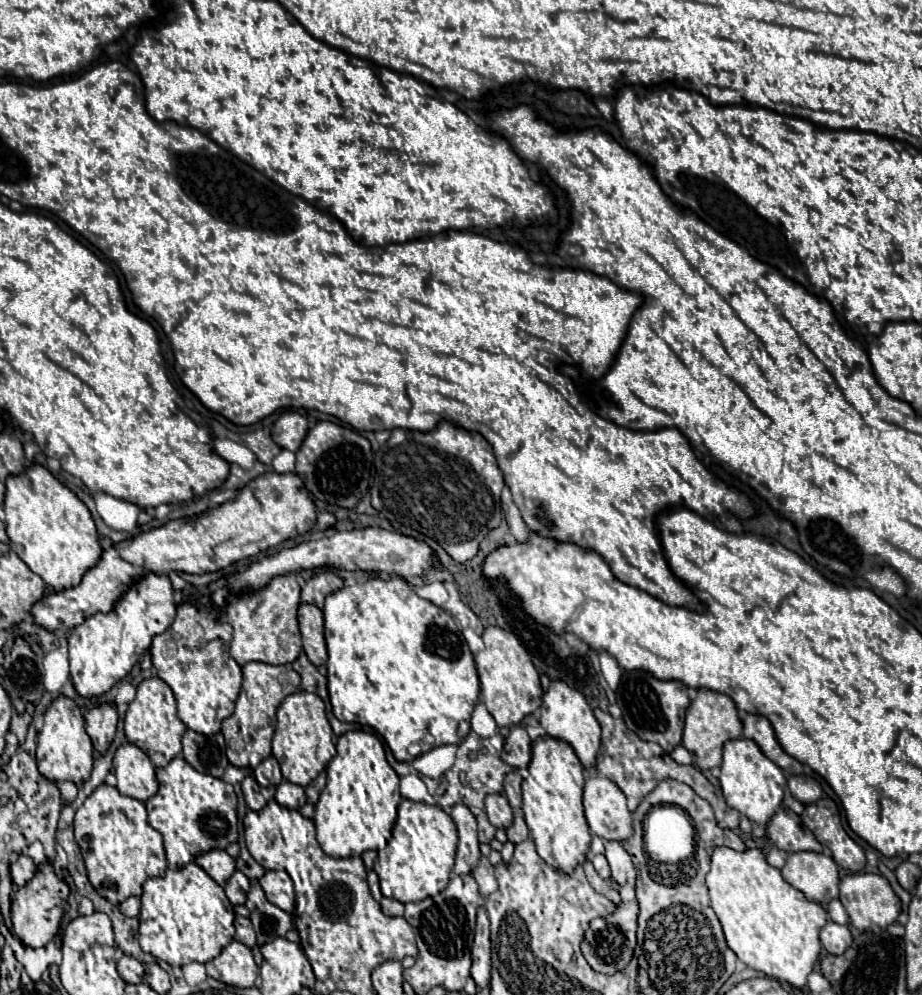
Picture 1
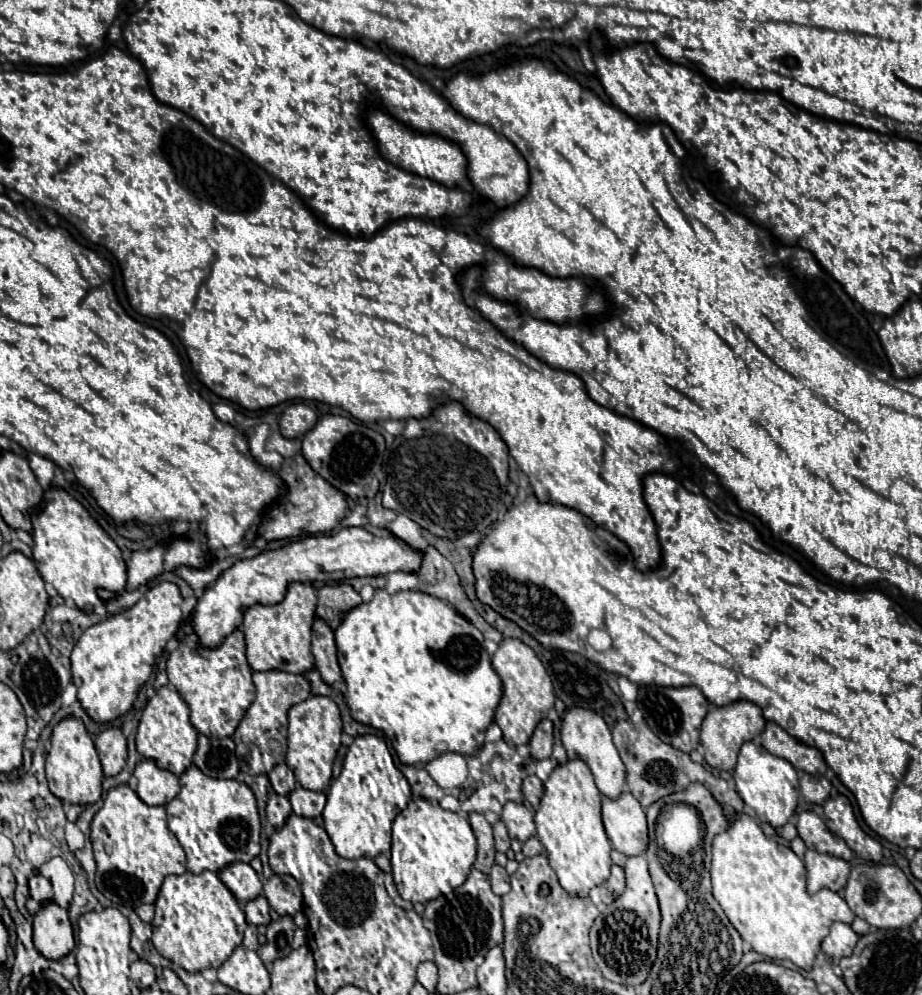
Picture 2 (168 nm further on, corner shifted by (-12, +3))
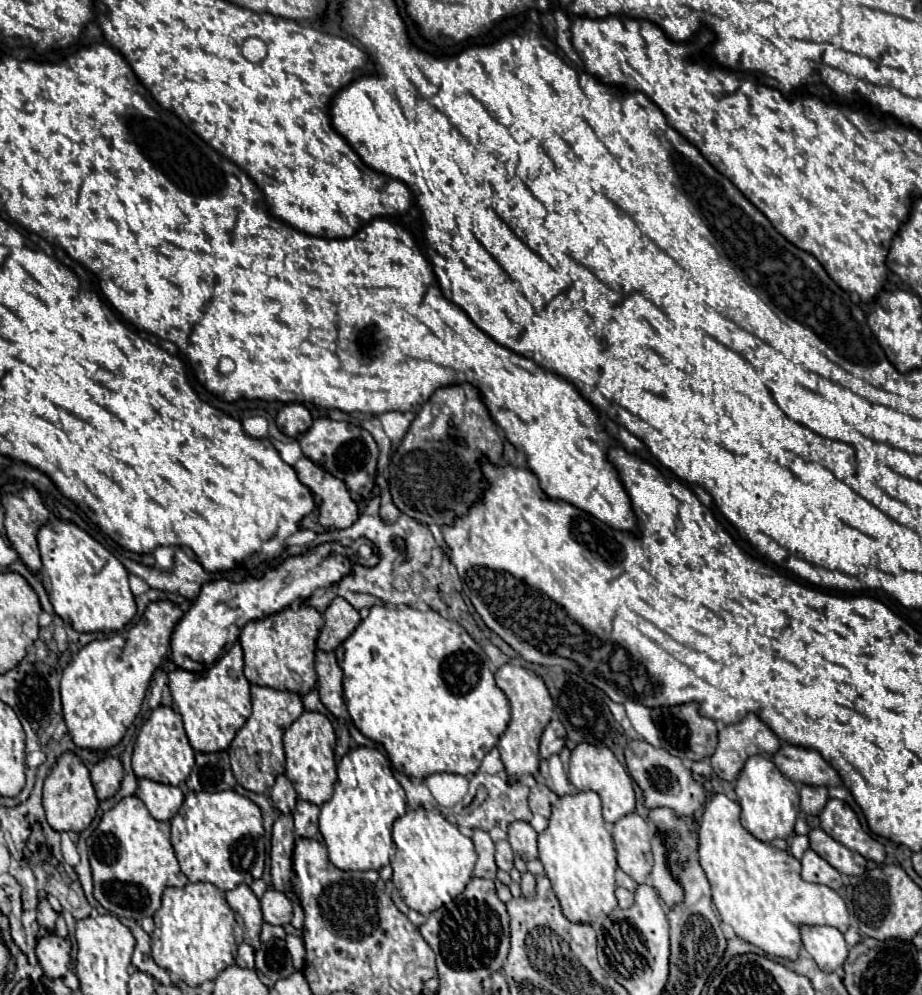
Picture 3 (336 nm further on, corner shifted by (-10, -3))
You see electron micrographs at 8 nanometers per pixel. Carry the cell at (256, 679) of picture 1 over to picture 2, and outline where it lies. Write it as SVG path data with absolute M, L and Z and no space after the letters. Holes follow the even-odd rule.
M279 669L271 671L255 671L253 673L253 683L257 687L255 701L249 707L249 713L241 719L233 741L237 745L237 761L241 771L249 775L261 775L269 773L271 767L279 765L285 761L285 751L287 751L287 711L305 701L311 695L311 685L305 679L305 675L297 673L287 673Z

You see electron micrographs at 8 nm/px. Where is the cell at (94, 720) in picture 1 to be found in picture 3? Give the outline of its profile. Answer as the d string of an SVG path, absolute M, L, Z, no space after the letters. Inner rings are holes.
M105 757L91 769L91 781L99 801L111 799L119 791L121 779L123 779L123 767L115 757Z

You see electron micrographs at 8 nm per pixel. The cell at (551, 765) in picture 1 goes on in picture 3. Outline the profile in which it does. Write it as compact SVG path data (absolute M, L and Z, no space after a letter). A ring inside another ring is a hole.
M593 791L559 797L549 827L539 835L539 859L561 903L563 915L573 923L595 923L615 907L617 851L601 815L601 799Z

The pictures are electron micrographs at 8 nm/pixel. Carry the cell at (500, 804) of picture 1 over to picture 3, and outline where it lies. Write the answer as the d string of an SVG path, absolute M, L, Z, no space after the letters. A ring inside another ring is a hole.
M515 821L509 827L509 843L511 843L515 855L519 855L523 861L537 859L537 855L539 855L537 853L537 833L525 821Z

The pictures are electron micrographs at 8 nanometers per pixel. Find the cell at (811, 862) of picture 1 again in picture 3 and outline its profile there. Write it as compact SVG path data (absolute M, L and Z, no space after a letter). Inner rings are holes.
M807 849L801 857L801 877L809 883L821 883L831 889L841 889L843 879L837 869L833 869L823 857L819 857L813 849Z

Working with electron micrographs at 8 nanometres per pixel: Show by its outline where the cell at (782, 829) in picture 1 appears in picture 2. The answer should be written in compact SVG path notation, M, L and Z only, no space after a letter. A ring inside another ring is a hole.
M803 811L795 815L795 827L799 837L805 841L807 849L815 849L819 853L829 853L835 857L841 857L845 861L849 861L853 857L851 849L845 845L845 841L837 835L833 835L823 819L813 813L813 811Z

